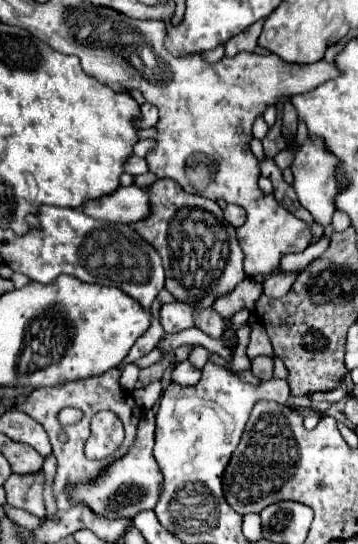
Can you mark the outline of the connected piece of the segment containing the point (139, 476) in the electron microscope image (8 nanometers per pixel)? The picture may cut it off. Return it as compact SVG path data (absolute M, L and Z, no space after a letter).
M143 410L141 422L139 422L139 434L135 446L131 446L131 452L123 456L119 462L115 462L111 468L107 468L107 474L95 480L93 484L81 484L73 488L73 500L87 504L91 510L105 514L105 516L127 516L133 518L139 508L153 508L159 498L159 482L161 472L153 458L153 432L155 432L155 414L153 410Z

